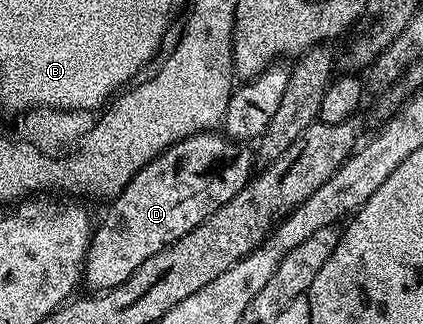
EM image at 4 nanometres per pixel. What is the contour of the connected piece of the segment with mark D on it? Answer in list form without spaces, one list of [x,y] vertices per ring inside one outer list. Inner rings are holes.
[[[203,131],[200,135],[187,136],[174,147],[168,147],[164,153],[155,156],[146,167],[139,169],[135,177],[129,180],[129,184],[120,193],[112,196],[108,204],[109,212],[102,217],[101,224],[96,224],[83,264],[84,286],[89,286],[90,292],[100,293],[115,289],[115,285],[123,285],[123,281],[127,281],[127,277],[131,277],[131,273],[135,273],[135,269],[139,269],[139,265],[147,261],[147,257],[155,257],[159,249],[179,241],[179,237],[191,233],[195,225],[211,217],[215,209],[231,201],[231,197],[242,191],[254,174],[254,152],[245,147],[248,146],[230,141],[224,134]]]

